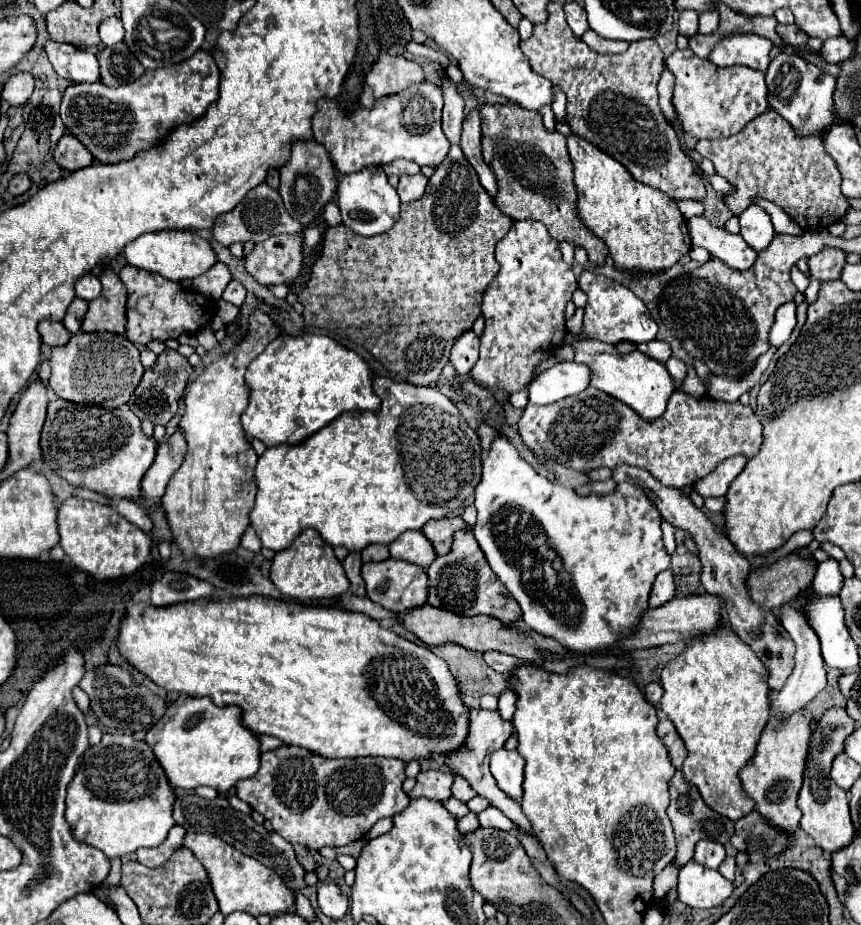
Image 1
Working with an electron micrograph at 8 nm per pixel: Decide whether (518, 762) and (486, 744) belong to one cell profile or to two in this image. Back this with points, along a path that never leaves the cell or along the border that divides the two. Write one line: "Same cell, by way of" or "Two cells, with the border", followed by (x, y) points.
Two cells, with the border (504, 748), (497, 749), (491, 755), (490, 770), (499, 789), (511, 799), (520, 802)

